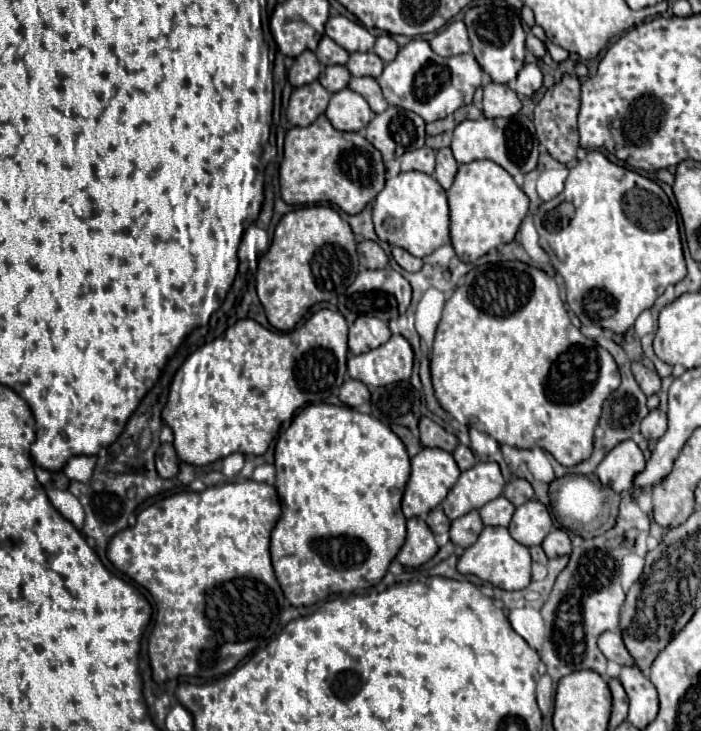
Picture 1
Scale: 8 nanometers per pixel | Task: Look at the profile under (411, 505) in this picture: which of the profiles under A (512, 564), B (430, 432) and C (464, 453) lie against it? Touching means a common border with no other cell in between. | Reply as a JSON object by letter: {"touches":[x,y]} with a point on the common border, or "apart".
{"A":"apart","B":{"touches":[438,447]},"C":{"touches":[456,462]}}

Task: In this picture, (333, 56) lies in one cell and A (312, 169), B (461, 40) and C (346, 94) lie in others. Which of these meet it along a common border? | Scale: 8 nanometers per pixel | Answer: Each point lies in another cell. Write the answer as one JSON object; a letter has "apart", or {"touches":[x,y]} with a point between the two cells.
{"A":"apart","B":"apart","C":"apart"}

